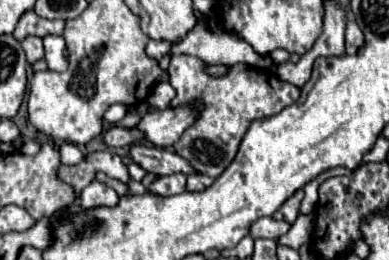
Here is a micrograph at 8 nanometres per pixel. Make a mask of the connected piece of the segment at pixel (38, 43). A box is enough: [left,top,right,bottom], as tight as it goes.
[22,37,44,65]

